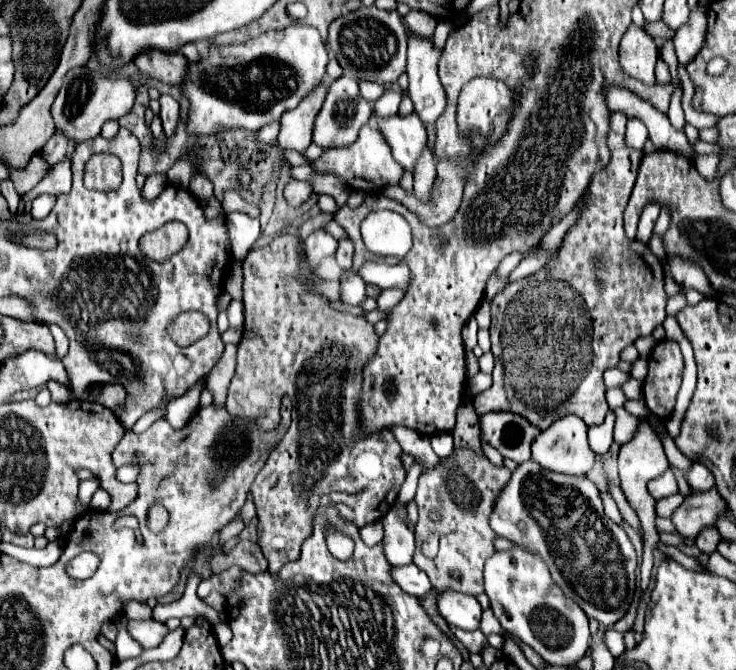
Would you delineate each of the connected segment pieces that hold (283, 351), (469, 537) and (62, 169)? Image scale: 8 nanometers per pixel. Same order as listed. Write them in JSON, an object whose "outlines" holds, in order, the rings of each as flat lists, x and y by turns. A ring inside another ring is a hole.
{"outlines":[[[281,233,269,245,251,249,243,261,245,329,237,345,237,369,227,397,227,411,233,417,243,417,247,421,257,421,263,417,263,405,259,405,257,399,281,401,283,395,291,395,293,401,293,421,285,433,285,441,271,451,263,471,259,471,251,487,259,515,257,543,269,561,271,575,275,575,285,563,299,557,303,541,311,535,313,513,319,505,333,505,345,521,365,527,367,523,381,519,393,507,401,483,405,481,401,447,391,429,381,429,375,433,363,433,361,429,359,397,363,367,371,361,371,357,375,357,375,349,379,345,375,325,365,317,333,309,325,295,309,289,295,277,299,247,301,239,297,235],[273,473,277,475,277,483,271,487,267,485,267,479]],[[453,453,447,457,447,461,425,471,419,477,419,519,431,523,431,513,437,513,439,521,443,521,445,525,445,533,439,535,439,553,433,559,423,555,421,543,415,553,415,565,419,565,419,569,423,569,429,575,437,591,451,589,465,595,483,593,483,565,487,557,491,557,491,553,495,551,493,541,497,537,489,525,489,515,507,479,511,479,511,471,507,467,495,467,489,463,487,457,481,459,471,453],[433,491,439,491,439,495,429,495]],[[65,159,63,163,59,163,57,169,53,169,31,193,24,195,24,202,32,201,37,193,53,193,53,195,61,195,61,193,69,193,71,189,71,162]]]}

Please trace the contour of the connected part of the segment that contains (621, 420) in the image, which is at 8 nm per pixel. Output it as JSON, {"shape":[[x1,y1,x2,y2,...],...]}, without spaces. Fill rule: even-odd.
{"shape":[[623,407,615,409,613,413,615,413,615,441,619,445,625,445,633,437,639,419,633,417,633,415,629,415]]}

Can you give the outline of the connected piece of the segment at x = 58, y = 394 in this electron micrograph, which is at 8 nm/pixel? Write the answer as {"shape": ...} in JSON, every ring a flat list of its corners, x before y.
{"shape":[[50,380,46,386,47,389,51,391,51,397,53,397,53,401,55,401,55,403,67,403,67,401,71,401,73,393,69,391,69,387,65,387,65,385,54,380]]}

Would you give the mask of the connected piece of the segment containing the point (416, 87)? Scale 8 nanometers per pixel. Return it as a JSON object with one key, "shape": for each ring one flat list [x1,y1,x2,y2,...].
{"shape":[[409,33,407,53,407,75,409,75,409,97,415,105,415,113,421,121,435,123,445,109,445,89,437,77,437,63,441,49,435,47,433,37,421,37]]}

